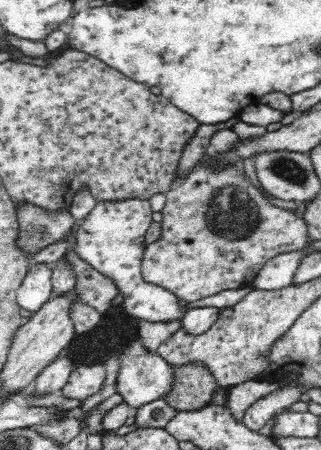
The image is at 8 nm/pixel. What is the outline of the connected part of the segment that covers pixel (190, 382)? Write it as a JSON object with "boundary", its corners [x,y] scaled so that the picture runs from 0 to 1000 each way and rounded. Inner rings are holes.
{"boundary":[[[595,807],[576,816],[545,813],[545,856],[539,869],[508,889],[526,900],[570,913],[614,913],[645,904],[660,869],[679,860],[657,829],[617,807]]]}

